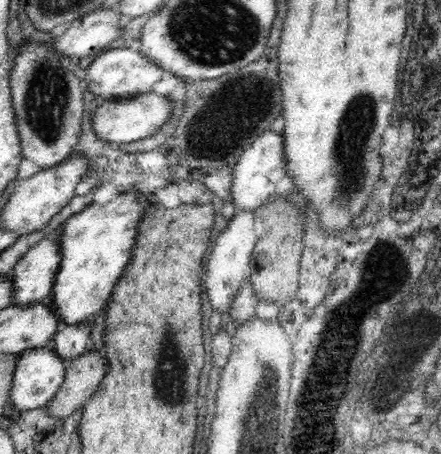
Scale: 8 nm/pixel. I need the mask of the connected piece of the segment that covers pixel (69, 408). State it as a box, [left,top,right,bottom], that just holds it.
[45,349,109,419]

